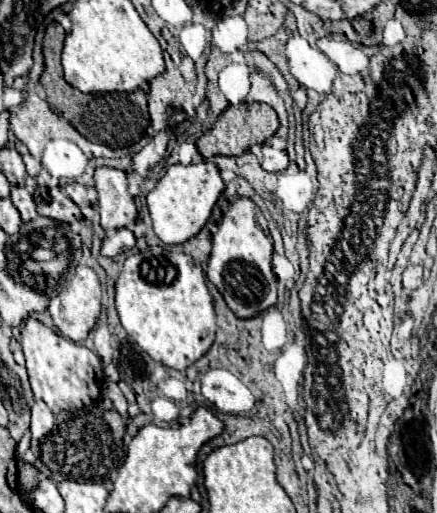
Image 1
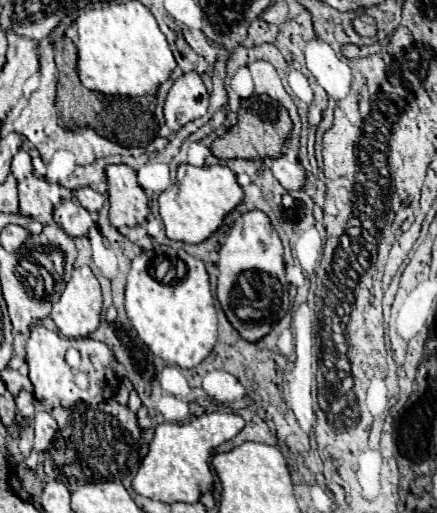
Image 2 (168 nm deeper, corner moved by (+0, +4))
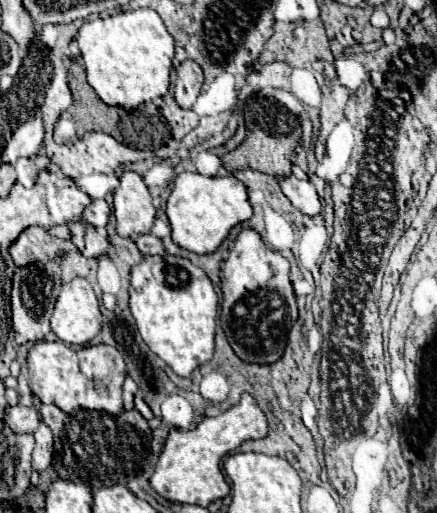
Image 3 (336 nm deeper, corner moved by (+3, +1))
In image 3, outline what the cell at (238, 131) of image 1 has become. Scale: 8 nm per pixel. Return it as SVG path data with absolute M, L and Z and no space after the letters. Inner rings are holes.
M254 95L246 101L248 107L248 131L244 143L234 149L232 153L226 153L222 157L222 165L228 171L240 171L240 169L256 169L266 175L290 175L292 173L292 161L294 149L302 141L302 125L294 113L290 113L282 103L278 103L272 97Z

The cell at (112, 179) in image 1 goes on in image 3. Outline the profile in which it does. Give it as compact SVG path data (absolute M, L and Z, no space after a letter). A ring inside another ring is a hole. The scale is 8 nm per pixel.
M126 171L120 177L120 185L114 191L114 215L118 221L118 235L130 237L134 233L150 233L156 219L156 207L138 173Z

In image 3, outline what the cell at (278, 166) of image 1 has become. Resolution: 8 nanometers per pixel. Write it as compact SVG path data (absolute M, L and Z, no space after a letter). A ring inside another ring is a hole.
M290 175L290 177L278 177L278 183L282 187L282 193L290 199L290 203L294 207L298 207L304 215L316 217L320 213L322 203L310 181L302 181L302 179Z

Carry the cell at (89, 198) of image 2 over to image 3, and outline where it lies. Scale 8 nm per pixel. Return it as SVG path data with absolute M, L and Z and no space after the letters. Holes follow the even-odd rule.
M104 199L92 201L84 211L86 223L90 223L96 229L104 229L108 225L108 217L110 217L110 207L108 207L108 203Z

